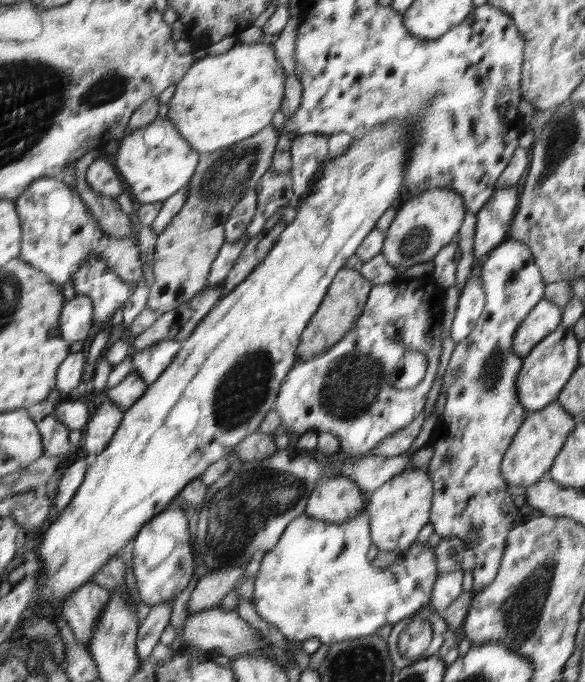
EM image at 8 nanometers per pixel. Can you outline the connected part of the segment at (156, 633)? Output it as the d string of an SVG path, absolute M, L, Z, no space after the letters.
M173 600L156 604L151 607L146 619L140 623L136 642L140 661L146 660L153 652L153 648L159 643L159 638L172 617L172 610Z

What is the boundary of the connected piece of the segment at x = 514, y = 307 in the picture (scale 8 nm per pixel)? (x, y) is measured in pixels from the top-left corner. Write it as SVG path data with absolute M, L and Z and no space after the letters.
M506 239L484 259L481 266L481 282L485 289L485 309L473 333L465 340L458 342L452 352L450 364L444 372L440 392L446 394L446 404L442 418L435 426L435 434L431 440L434 449L428 473L434 481L433 512L430 522L434 534L442 539L458 537L468 548L468 542L474 547L476 554L473 573L472 592L480 592L485 586L493 584L497 578L505 554L506 539L516 525L522 522L521 508L516 507L512 498L506 494L506 482L500 474L500 462L504 452L508 450L513 437L522 426L524 419L530 414L520 403L517 379L524 368L525 359L512 350L512 340L522 324L522 320L532 312L532 308L544 298L542 273L535 263L532 251L526 242Z

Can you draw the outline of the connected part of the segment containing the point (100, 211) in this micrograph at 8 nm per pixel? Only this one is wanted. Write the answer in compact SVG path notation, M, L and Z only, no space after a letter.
M91 150L75 161L77 170L77 181L75 188L81 194L81 198L89 208L90 214L99 222L102 230L113 237L127 237L131 235L132 222L129 214L120 209L117 201L110 197L96 194L87 183L87 168L99 158L100 150Z

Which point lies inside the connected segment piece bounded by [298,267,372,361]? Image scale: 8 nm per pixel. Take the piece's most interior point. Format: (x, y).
(349, 292)

